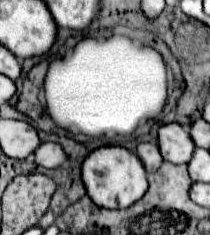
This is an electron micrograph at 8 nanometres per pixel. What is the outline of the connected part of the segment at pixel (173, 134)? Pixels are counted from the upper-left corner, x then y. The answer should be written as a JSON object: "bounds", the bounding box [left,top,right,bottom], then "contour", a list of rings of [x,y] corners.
{"bounds":[158,122,192,164],"contour":[[[172,122],[164,124],[158,130],[158,148],[164,160],[172,164],[186,164],[188,158],[192,158],[192,138],[188,138],[188,132]]]}

